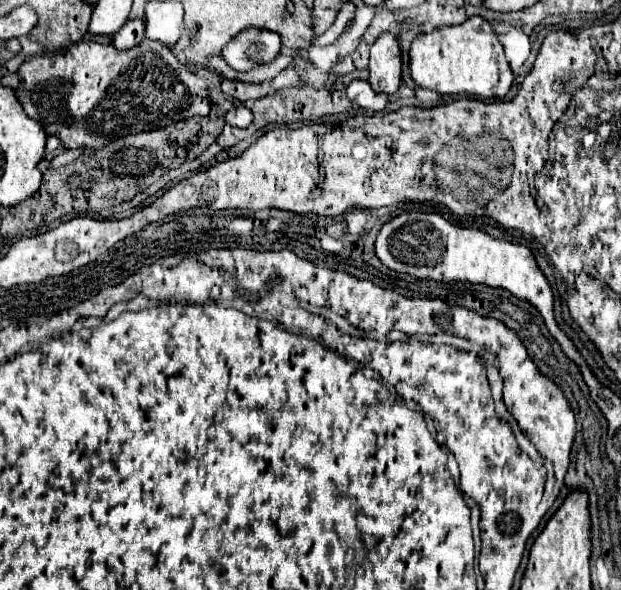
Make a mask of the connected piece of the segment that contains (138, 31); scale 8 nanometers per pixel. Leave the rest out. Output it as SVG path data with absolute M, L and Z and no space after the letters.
M142 19L126 21L124 27L112 37L114 47L116 49L132 49L132 47L136 47L140 43L142 35L144 35L144 29L146 29L146 23Z

